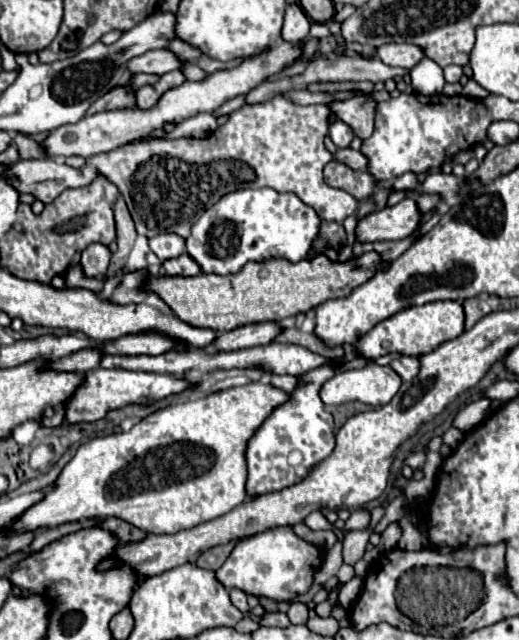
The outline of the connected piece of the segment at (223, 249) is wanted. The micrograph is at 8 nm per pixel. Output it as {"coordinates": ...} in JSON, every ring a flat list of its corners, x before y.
{"coordinates":[[270,187,240,189,224,195,214,207,204,211,192,227,186,247,202,273,230,275,254,259,284,257,292,263,304,259,314,249,320,225,318,213,306,207,294,193,278,193]]}

